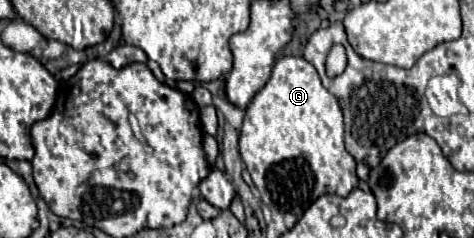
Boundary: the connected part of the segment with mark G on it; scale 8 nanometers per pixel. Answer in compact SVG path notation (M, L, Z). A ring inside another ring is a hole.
M283 56L275 62L269 82L255 94L251 104L245 110L243 128L239 136L241 158L253 178L255 188L259 190L261 202L279 212L291 212L297 218L323 194L349 196L357 186L355 160L347 154L343 144L343 114L335 96L323 88L321 78L313 64L301 56Z

